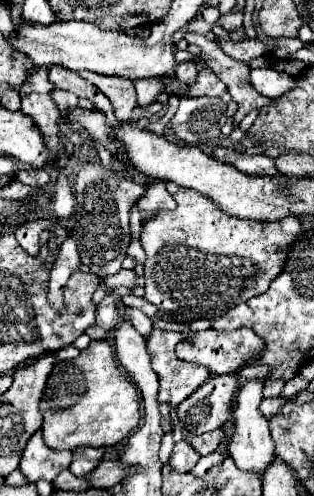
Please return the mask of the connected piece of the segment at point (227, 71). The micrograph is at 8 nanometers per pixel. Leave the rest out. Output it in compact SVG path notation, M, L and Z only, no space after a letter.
M186 30L184 40L188 44L196 44L200 48L200 58L226 84L228 92L232 94L232 100L238 104L234 122L240 122L248 112L270 104L268 98L264 98L250 86L250 68L246 62L238 62L238 60L226 56L218 44L214 44L212 40L208 40L202 34L194 34L194 32Z

